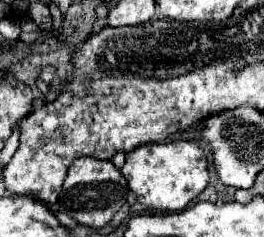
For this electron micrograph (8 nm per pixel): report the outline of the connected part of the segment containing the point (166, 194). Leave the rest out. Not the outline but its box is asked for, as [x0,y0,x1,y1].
[120,142,208,212]

